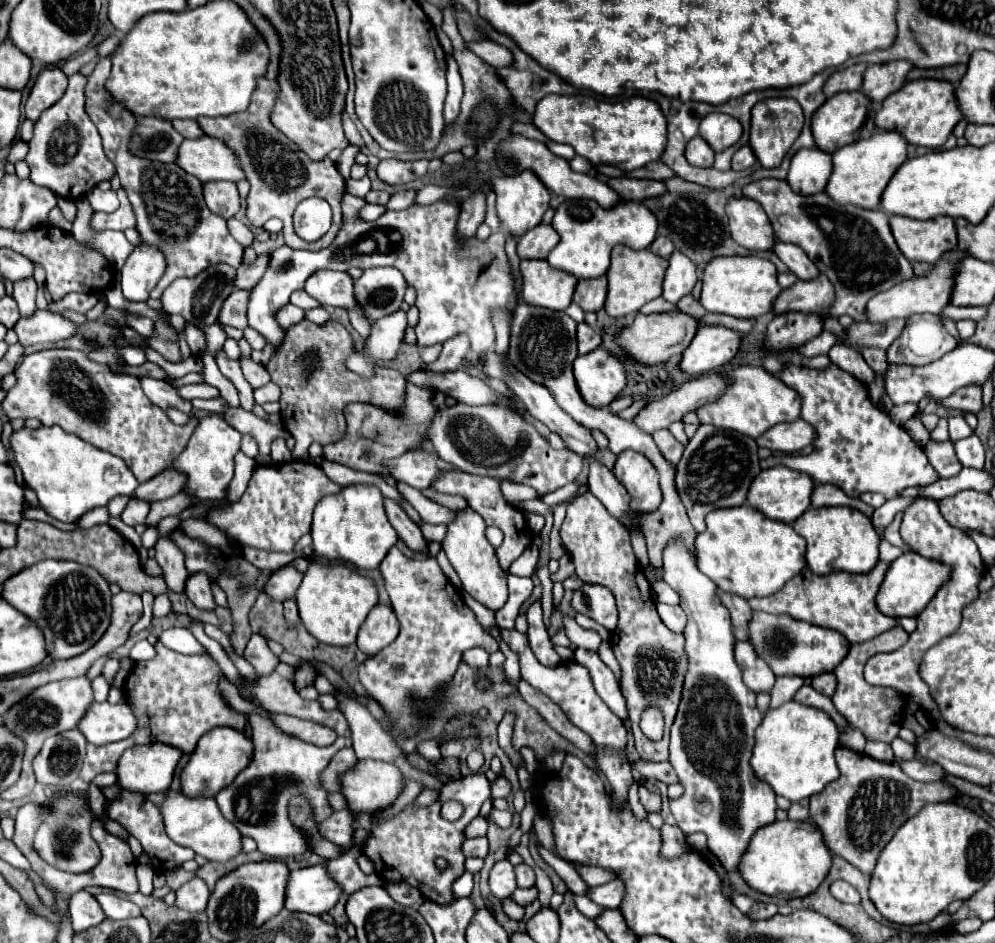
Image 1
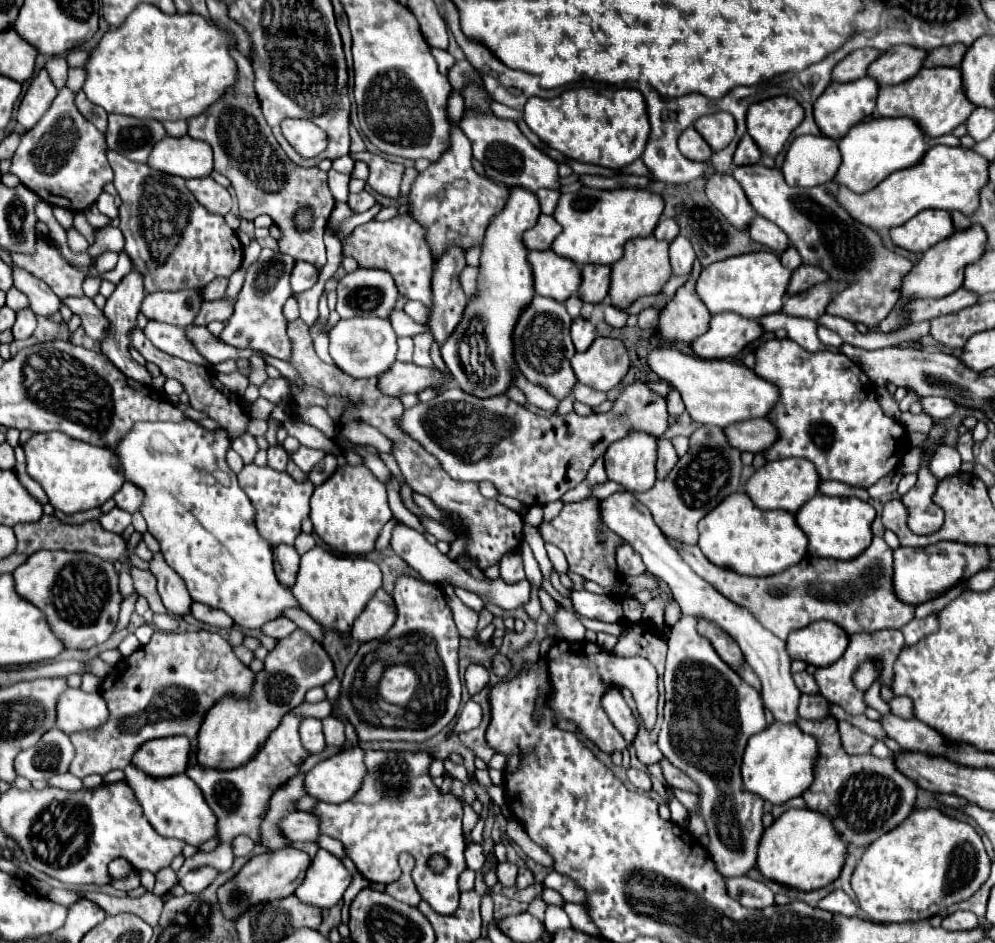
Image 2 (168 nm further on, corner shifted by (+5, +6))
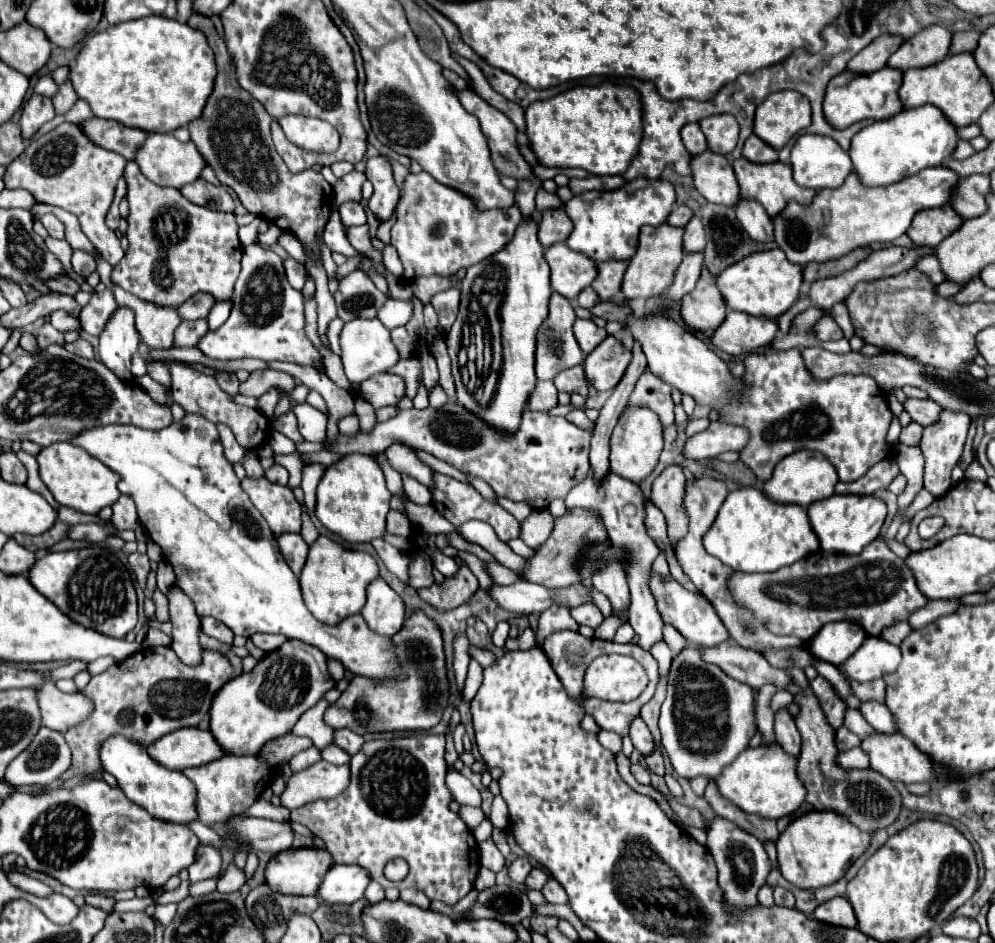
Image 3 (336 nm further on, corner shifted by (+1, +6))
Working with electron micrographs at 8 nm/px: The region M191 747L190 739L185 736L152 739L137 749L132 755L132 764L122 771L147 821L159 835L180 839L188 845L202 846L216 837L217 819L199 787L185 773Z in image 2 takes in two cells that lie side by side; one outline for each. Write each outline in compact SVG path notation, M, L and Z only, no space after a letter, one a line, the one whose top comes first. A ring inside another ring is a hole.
M185 736L152 739L132 755L132 764L155 778L180 775L187 770L191 747L190 739Z
M129 764L122 770L124 780L131 788L135 799L143 808L143 814L159 835L180 839L185 844L202 846L217 835L217 819L212 809L207 806L203 794L190 777L183 772L172 777L155 778L146 775L135 765Z

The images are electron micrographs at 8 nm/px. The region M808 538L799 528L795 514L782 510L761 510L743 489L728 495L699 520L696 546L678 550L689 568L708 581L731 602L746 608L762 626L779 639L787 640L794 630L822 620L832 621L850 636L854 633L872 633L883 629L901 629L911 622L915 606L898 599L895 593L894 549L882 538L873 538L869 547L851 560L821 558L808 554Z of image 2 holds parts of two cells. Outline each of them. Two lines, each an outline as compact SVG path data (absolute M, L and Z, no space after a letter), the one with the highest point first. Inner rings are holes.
M743 489L728 495L699 520L697 546L716 567L748 578L782 574L808 554L808 538L799 528L795 514L782 510L761 510Z
M875 537L861 555L851 560L807 555L795 566L782 571L782 574L768 578L748 578L716 567L697 545L678 550L694 573L708 581L731 602L746 608L772 635L784 640L794 630L822 620L832 621L850 636L883 629L901 629L911 622L915 606L900 601L895 593L893 551L882 538Z

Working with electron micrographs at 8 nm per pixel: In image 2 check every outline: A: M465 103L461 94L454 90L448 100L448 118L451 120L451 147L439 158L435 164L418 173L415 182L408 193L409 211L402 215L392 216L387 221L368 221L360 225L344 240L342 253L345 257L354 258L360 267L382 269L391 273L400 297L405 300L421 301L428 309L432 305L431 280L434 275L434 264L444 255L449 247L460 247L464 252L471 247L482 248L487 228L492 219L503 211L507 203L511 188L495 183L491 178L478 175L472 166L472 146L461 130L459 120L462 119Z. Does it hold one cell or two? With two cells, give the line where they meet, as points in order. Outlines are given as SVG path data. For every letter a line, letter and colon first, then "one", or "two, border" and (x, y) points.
A: two, border (407, 213), (425, 230), (425, 240), (430, 255), (435, 262)

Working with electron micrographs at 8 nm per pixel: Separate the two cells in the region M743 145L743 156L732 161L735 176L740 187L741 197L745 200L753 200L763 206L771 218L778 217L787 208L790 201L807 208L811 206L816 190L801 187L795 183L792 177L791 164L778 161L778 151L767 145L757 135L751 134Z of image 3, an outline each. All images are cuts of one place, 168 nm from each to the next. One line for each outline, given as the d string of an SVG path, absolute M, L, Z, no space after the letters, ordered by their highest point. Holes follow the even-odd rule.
M751 134L744 144L742 148L743 158L751 161L751 163L765 164L778 160L778 151L767 145L762 139L759 139L757 135Z
M741 156L740 159L732 161L732 167L740 187L742 199L757 202L757 204L763 206L771 218L782 214L790 201L795 201L805 208L811 206L813 202L816 190L797 185L793 180L792 167L789 163L780 163L777 160L773 163L755 164Z

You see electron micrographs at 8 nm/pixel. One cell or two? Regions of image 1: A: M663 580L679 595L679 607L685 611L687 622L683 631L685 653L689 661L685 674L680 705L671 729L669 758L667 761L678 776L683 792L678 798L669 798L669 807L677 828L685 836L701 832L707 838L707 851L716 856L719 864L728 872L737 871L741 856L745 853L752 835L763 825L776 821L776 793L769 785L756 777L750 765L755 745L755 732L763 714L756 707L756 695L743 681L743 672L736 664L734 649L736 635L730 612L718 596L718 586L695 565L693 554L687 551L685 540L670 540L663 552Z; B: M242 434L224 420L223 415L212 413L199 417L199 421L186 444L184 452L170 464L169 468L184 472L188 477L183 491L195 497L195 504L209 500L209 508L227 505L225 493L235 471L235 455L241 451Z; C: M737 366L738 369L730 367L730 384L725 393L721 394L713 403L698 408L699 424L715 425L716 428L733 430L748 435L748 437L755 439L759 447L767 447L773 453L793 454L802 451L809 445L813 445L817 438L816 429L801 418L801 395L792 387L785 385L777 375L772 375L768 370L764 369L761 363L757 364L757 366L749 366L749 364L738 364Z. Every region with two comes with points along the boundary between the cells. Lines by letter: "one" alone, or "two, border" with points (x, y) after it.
A: one
B: one
C: two, border (801, 418), (792, 422), (774, 424), (755, 440)

